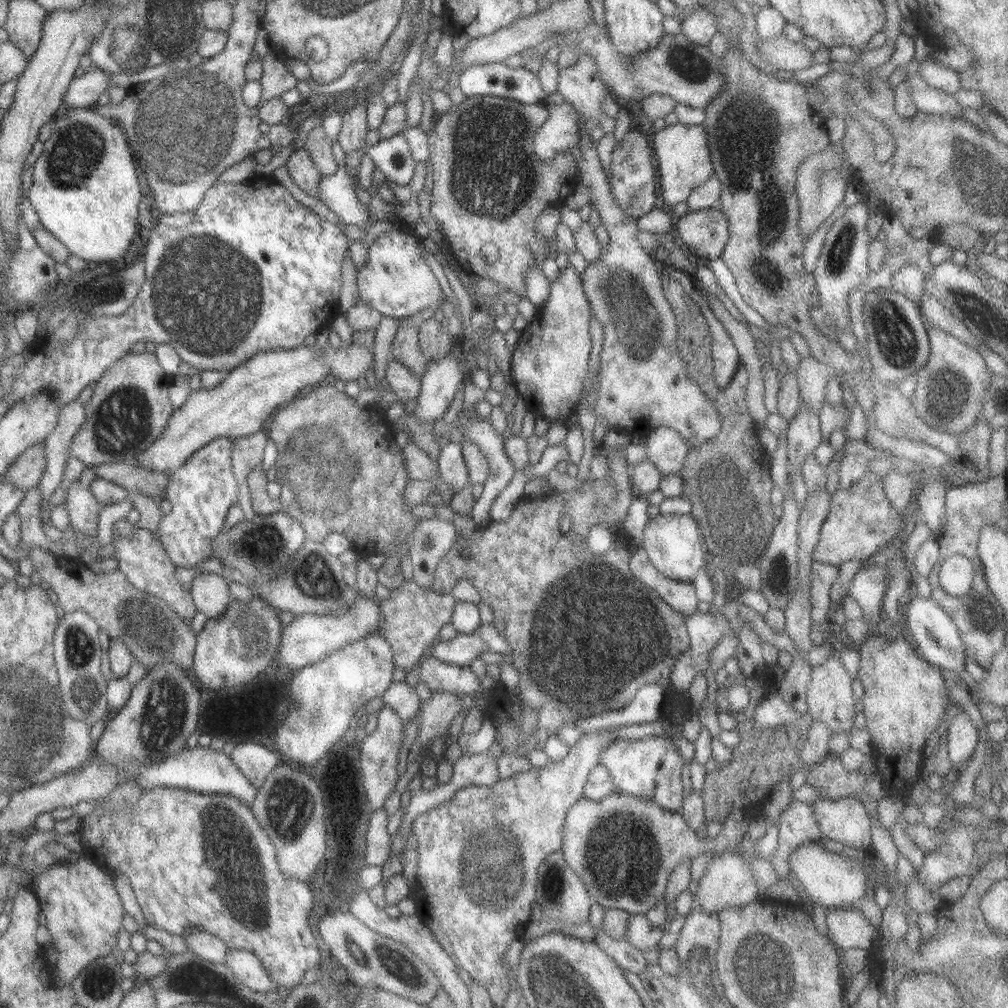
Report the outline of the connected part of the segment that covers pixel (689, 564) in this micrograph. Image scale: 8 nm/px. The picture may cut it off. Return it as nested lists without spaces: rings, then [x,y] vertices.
[[[657,515],[648,520],[643,528],[638,546],[647,555],[648,561],[659,574],[671,580],[690,582],[696,572],[705,567],[705,547],[696,521],[690,515]]]

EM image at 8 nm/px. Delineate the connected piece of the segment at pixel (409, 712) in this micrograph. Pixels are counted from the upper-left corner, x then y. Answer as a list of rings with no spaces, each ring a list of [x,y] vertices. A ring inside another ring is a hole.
[[[391,681],[388,689],[382,694],[381,700],[385,707],[390,708],[401,722],[410,722],[417,714],[420,700],[415,694],[414,687],[405,681]]]

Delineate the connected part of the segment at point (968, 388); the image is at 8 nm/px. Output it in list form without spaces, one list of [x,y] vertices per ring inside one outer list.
[[[930,326],[927,338],[929,358],[925,361],[925,366],[915,372],[915,410],[925,424],[939,426],[941,432],[963,432],[979,418],[981,401],[991,372],[978,351],[965,346],[954,336]]]

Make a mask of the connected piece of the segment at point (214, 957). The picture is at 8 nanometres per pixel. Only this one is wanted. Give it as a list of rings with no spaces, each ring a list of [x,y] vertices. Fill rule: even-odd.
[[[190,930],[182,936],[187,952],[209,963],[222,964],[229,949],[217,937],[200,930]]]

